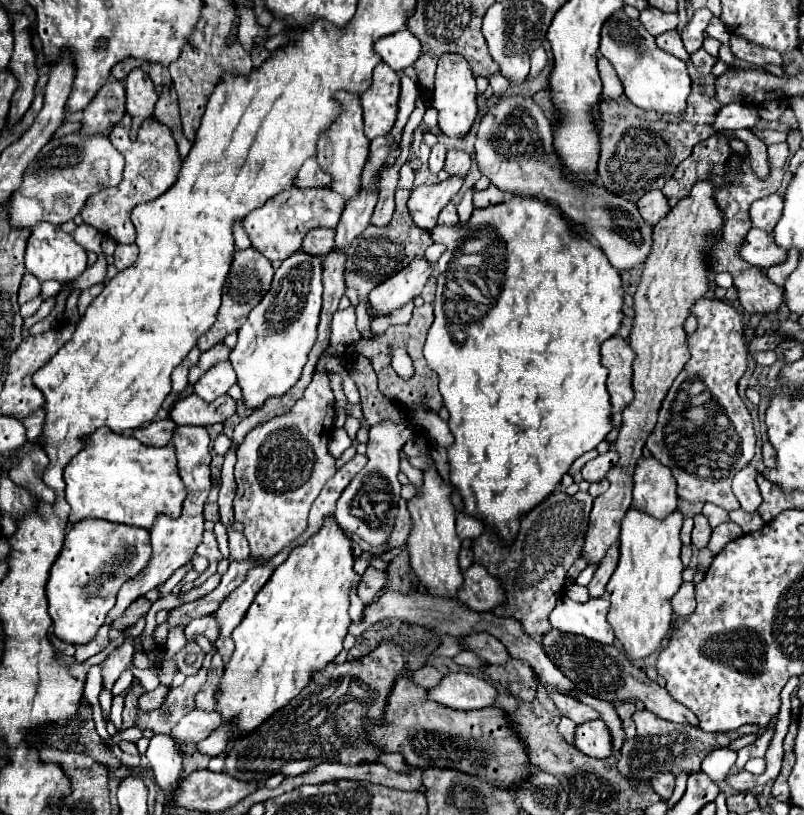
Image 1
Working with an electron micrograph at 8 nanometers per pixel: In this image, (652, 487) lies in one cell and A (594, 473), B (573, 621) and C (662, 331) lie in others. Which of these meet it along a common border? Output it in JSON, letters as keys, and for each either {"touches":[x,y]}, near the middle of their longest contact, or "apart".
{"A":"apart","B":"apart","C":{"touches":[632,480]}}

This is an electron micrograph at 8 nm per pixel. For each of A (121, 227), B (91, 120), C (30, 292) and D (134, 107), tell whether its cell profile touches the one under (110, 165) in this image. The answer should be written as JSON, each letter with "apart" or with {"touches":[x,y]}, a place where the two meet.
{"A":{"touches":[112,185]},"B":{"touches":[91,135]},"C":{"touches":[46,221]},"D":"apart"}

